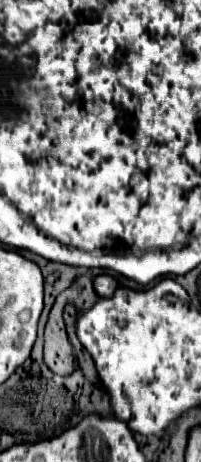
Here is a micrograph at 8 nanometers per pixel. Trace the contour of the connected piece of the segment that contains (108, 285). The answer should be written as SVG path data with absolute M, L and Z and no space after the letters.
M102 274L102 276L96 276L94 286L96 286L96 294L98 294L100 298L108 298L108 296L114 294L114 290L116 290L118 284L116 284L116 280L114 280L112 276Z

